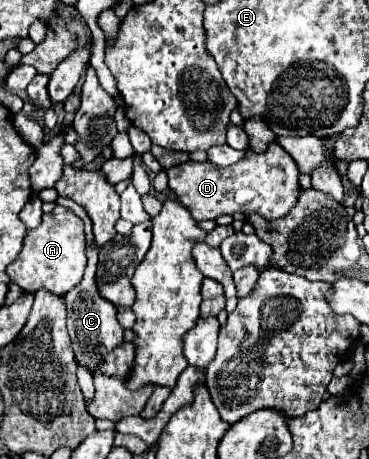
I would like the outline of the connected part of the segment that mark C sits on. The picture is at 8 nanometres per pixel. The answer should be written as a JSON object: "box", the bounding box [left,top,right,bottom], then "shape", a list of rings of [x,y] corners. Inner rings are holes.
{"box":[64,242,124,372],"shape":[[[96,242],[86,248],[86,256],[88,256],[86,274],[84,274],[82,282],[78,286],[74,286],[74,290],[66,292],[66,296],[64,296],[66,310],[68,310],[66,320],[68,320],[68,334],[72,338],[72,350],[76,354],[76,360],[80,364],[84,364],[90,372],[94,372],[98,368],[102,354],[106,354],[108,350],[112,350],[114,346],[120,346],[124,342],[124,336],[122,336],[124,328],[116,320],[116,306],[112,302],[106,302],[106,298],[102,298],[98,294],[98,286],[96,286],[98,250],[100,250],[100,246]]]}

